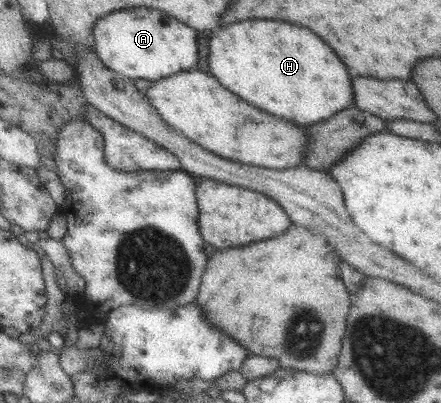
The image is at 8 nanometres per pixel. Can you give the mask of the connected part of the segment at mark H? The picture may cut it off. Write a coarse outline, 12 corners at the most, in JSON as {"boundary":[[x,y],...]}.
{"boundary":[[242,20],[210,38],[210,74],[296,124],[353,105],[312,30]]}

